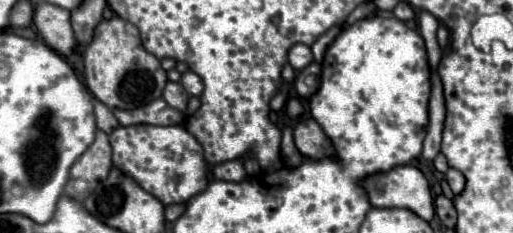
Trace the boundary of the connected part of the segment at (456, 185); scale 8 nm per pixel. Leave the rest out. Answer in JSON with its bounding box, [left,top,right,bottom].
[446,169,466,195]

